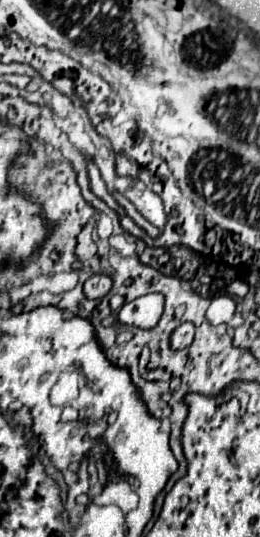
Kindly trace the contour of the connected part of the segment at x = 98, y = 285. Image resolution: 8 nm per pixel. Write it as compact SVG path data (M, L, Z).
M95 274L83 284L83 290L87 298L103 298L111 290L111 278L105 274Z

